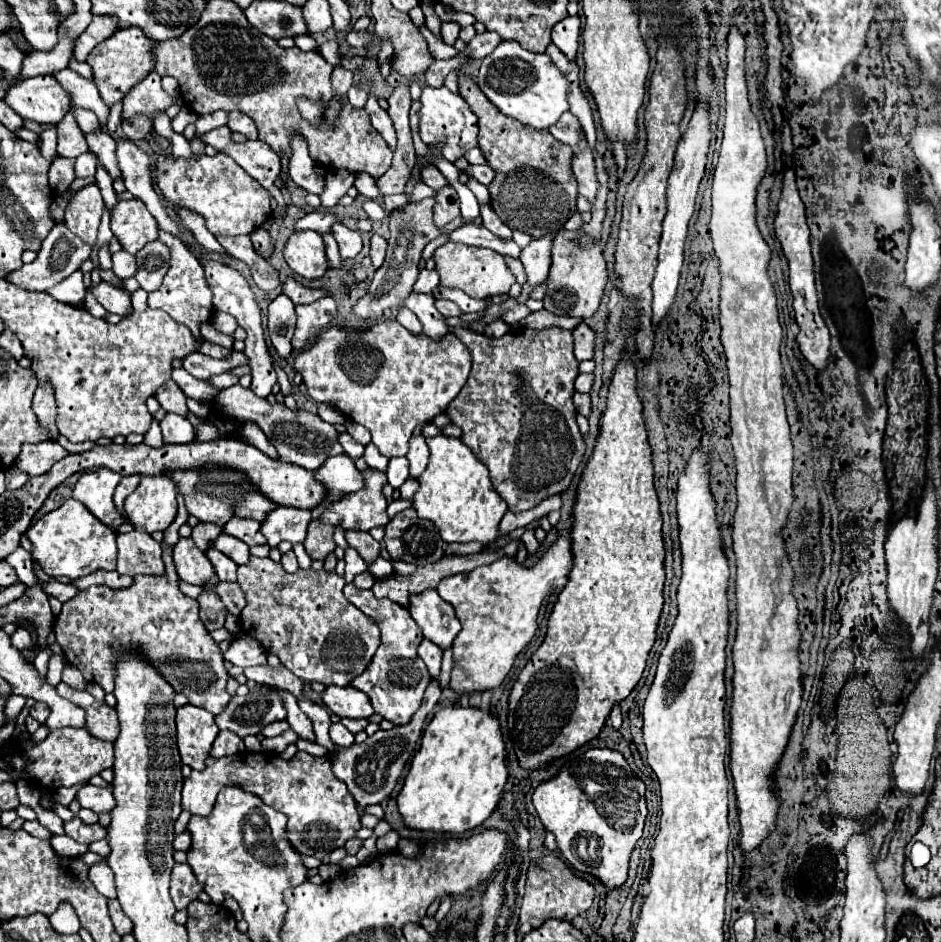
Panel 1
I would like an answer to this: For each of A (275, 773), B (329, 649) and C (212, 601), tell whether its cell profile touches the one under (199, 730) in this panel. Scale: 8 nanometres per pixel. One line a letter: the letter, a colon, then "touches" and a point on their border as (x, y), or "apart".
A: touches (205, 765)
B: apart
C: apart

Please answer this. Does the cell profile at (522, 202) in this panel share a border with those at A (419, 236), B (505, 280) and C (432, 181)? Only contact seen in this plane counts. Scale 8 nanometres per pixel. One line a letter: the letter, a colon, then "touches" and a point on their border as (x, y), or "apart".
A: apart
B: apart
C: apart

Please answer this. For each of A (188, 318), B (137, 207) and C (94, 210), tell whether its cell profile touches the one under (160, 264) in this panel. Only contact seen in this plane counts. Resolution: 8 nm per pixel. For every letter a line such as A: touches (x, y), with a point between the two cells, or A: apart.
A: touches (169, 265)
B: touches (145, 245)
C: apart

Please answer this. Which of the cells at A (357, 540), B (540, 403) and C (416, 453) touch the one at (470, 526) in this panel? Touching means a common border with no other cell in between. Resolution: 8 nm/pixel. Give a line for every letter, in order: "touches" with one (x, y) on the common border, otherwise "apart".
A: apart
B: touches (487, 470)
C: touches (428, 458)

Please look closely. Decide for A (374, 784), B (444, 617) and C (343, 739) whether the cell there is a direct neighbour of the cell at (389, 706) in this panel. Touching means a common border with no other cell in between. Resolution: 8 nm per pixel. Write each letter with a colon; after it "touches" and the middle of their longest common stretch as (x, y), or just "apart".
A: touches (419, 707)
B: touches (416, 623)
C: apart

